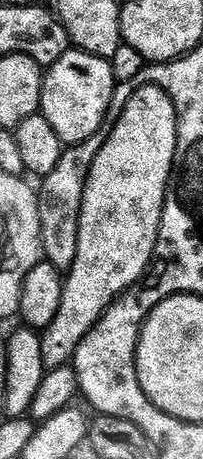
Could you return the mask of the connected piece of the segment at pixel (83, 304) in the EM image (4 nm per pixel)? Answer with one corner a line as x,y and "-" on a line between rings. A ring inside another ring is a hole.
150,81
139,84
130,92
124,106
116,113
114,126
109,131
107,141
103,141
94,159
94,164
99,169
103,169
103,173
99,171
85,178
85,192
91,195
83,197
89,199
89,205
95,205
93,215
99,217
111,215
111,219
78,219
77,221
75,228
78,243
77,256
64,276
65,288
61,308
59,313
55,313
55,321
51,321
51,325
44,328
41,335
41,352
46,372
70,366
74,362
79,345
87,337
87,333
101,320
105,311
113,306
115,300
124,296
144,276
150,263
153,262
153,250
157,244
163,217
163,211
159,211
159,197
166,196
161,191
161,179
165,179
169,167
175,133
179,133
177,101
173,92
170,92
163,83
156,84
-
151,143
157,147
155,155
145,153
147,147
151,147

